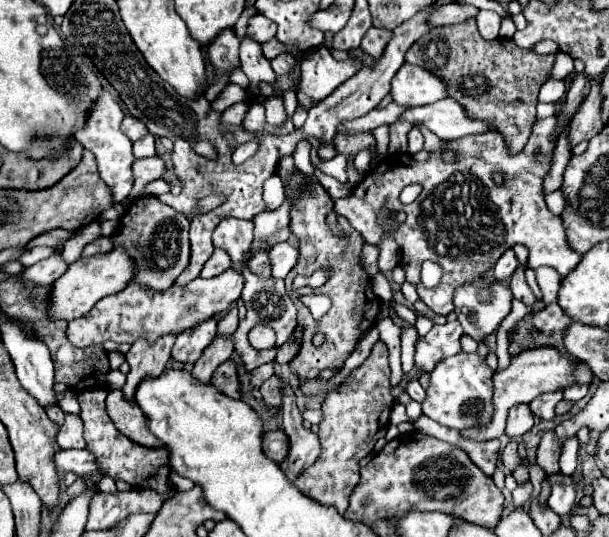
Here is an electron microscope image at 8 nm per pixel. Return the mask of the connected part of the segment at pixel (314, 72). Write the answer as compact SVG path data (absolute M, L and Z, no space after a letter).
M323 45L317 49L309 49L301 61L303 77L301 91L297 93L299 103L309 109L311 101L321 101L321 97L329 97L329 93L333 93L357 71L357 61L337 61Z

